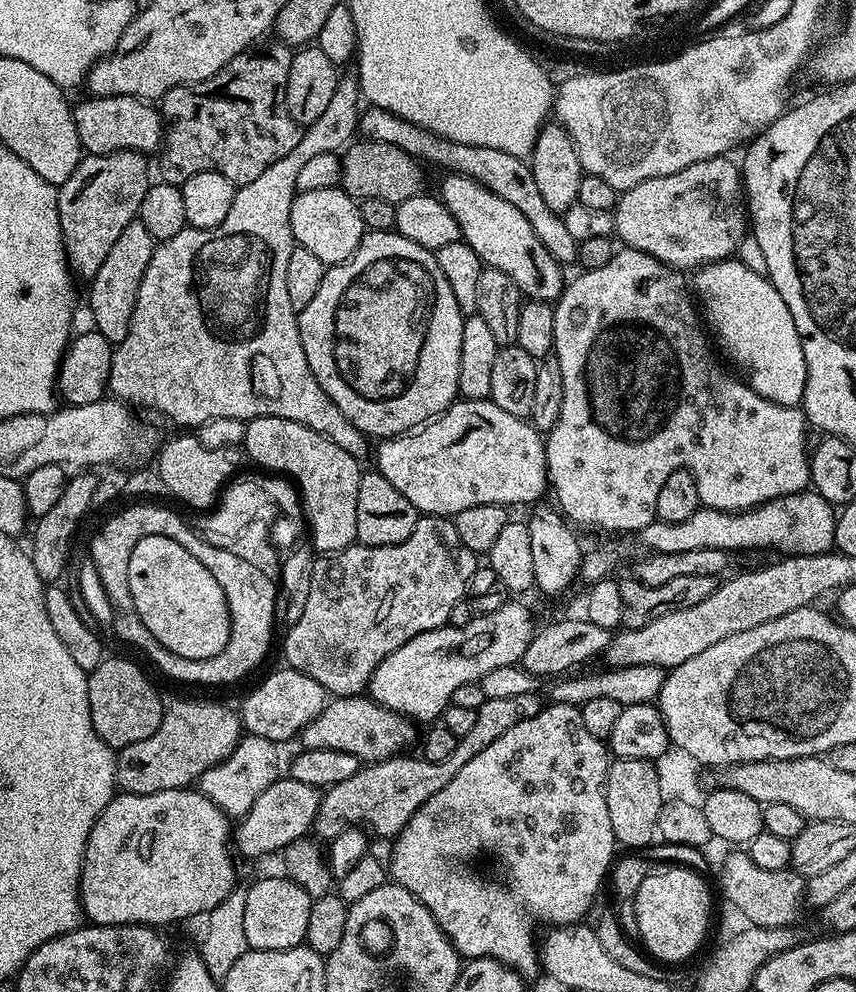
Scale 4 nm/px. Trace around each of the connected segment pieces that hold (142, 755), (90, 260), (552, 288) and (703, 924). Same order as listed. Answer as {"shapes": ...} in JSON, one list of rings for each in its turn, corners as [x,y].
{"shapes":[[[[180,700],[177,704],[169,703],[158,730],[154,730],[150,738],[142,738],[142,742],[130,742],[130,746],[116,752],[116,787],[120,792],[143,796],[158,794],[162,790],[187,789],[199,781],[204,771],[223,762],[238,746],[241,737],[240,714],[235,707],[227,708],[212,700]]],[[[130,150],[111,152],[101,156],[85,155],[80,165],[66,178],[66,182],[59,185],[56,197],[58,198],[58,218],[62,230],[62,242],[68,252],[68,267],[72,269],[77,277],[80,276],[84,282],[91,281],[92,275],[106,262],[106,254],[110,254],[114,242],[118,242],[118,234],[130,226],[130,222],[137,219],[142,206],[142,198],[146,194],[150,183],[148,177],[148,164],[143,155]]],[[[445,175],[438,195],[440,201],[454,214],[460,227],[463,240],[478,254],[481,265],[502,270],[502,274],[510,274],[520,287],[521,293],[530,300],[559,300],[566,283],[565,269],[542,246],[542,238],[534,234],[534,226],[522,214],[522,210],[510,206],[506,198],[498,198],[486,186],[479,184],[469,176]]],[[[665,866],[662,874],[653,871],[638,887],[634,901],[640,931],[638,940],[651,959],[673,966],[679,960],[690,959],[699,950],[708,932],[712,896],[698,873],[672,866]]]]}

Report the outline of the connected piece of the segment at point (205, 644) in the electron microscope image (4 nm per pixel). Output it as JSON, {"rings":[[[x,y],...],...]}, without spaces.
{"rings":[[[142,538],[130,557],[133,610],[154,638],[182,658],[206,659],[218,654],[230,638],[231,615],[218,581],[194,555],[173,538]]]}

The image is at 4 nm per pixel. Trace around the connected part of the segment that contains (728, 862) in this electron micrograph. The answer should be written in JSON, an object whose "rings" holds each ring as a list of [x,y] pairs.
{"rings":[[[736,850],[726,856],[723,867],[719,869],[720,884],[724,887],[724,896],[735,911],[746,914],[749,925],[757,928],[786,928],[795,925],[800,916],[800,903],[804,900],[805,877],[799,872],[783,868],[782,870],[762,870],[754,864],[747,851]]]}

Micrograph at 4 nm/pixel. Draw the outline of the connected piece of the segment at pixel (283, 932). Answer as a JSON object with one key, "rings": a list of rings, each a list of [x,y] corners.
{"rings":[[[287,875],[268,876],[246,888],[246,942],[249,949],[290,950],[304,944],[313,899]]]}

